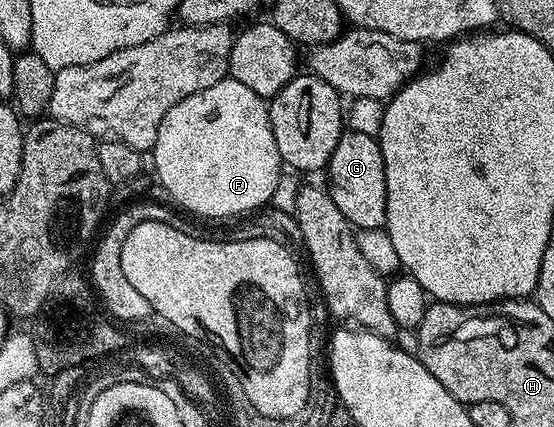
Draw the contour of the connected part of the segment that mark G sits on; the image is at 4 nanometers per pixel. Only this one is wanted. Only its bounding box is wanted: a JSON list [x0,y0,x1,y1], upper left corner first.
[325,129,387,229]

